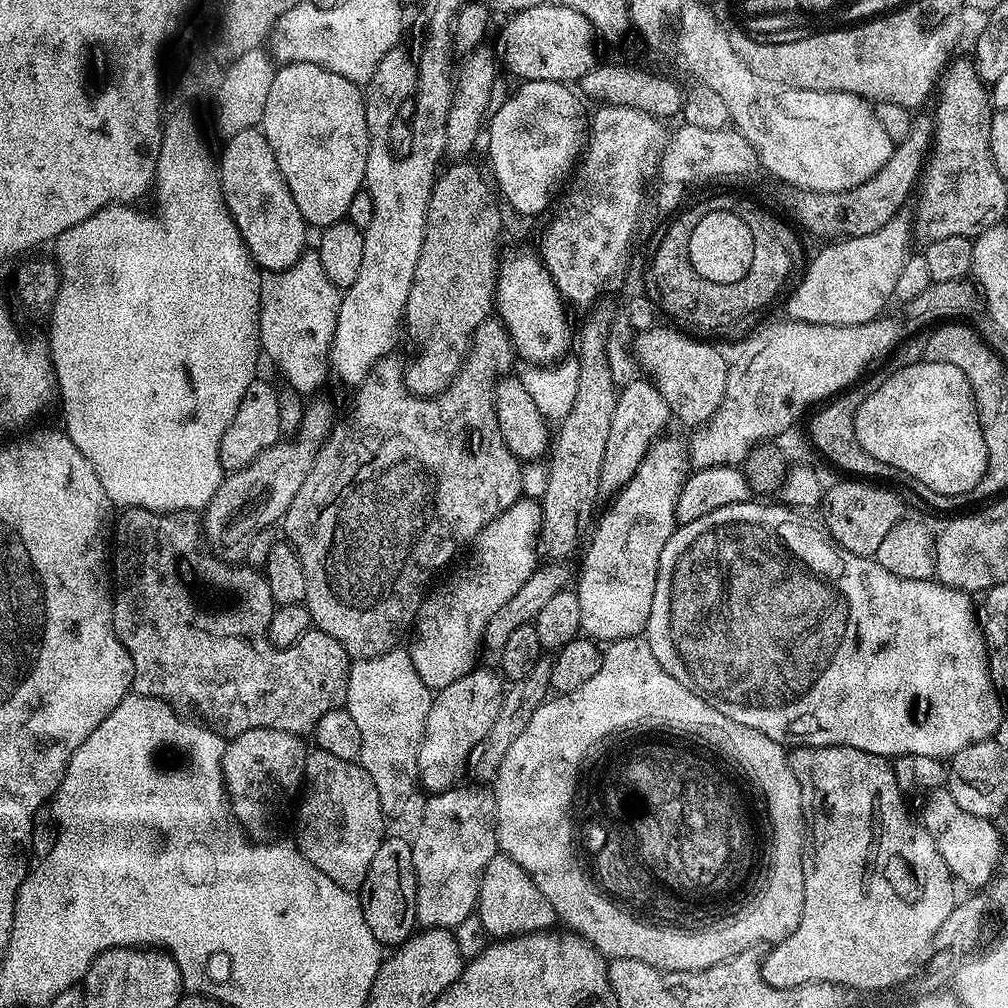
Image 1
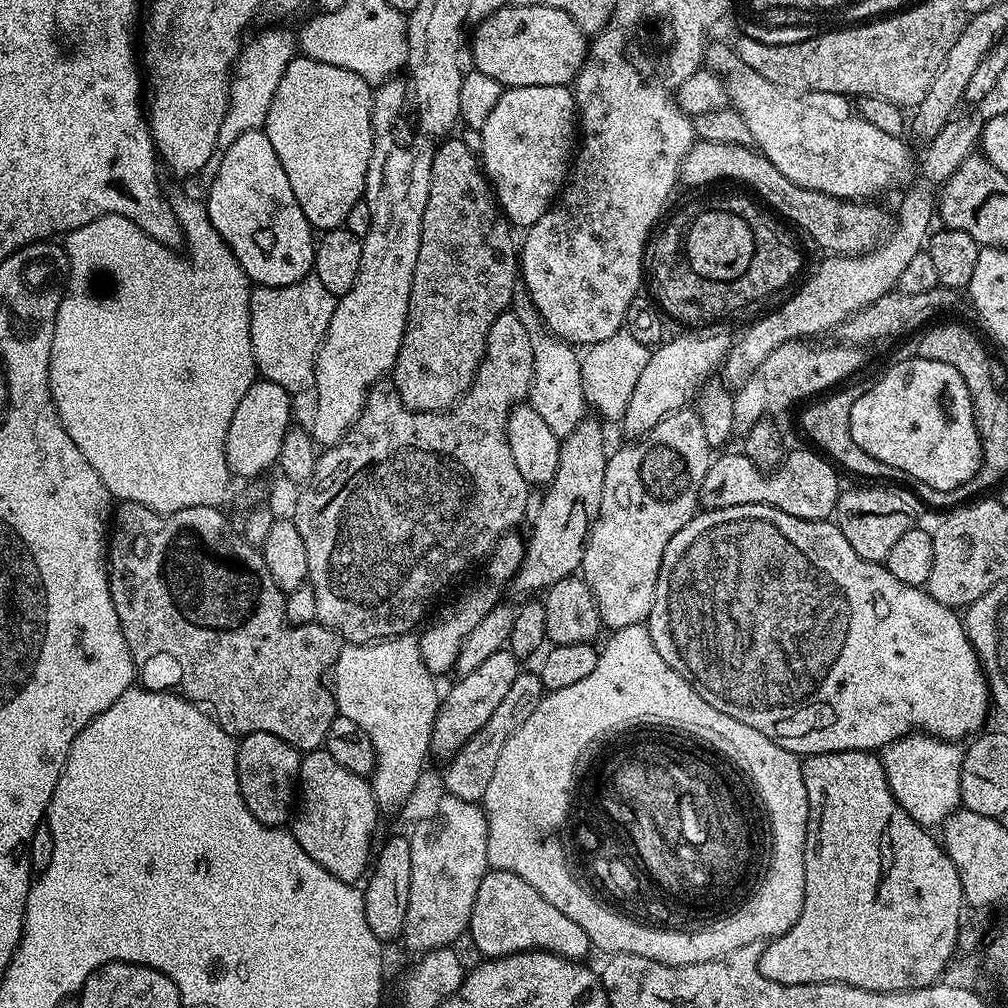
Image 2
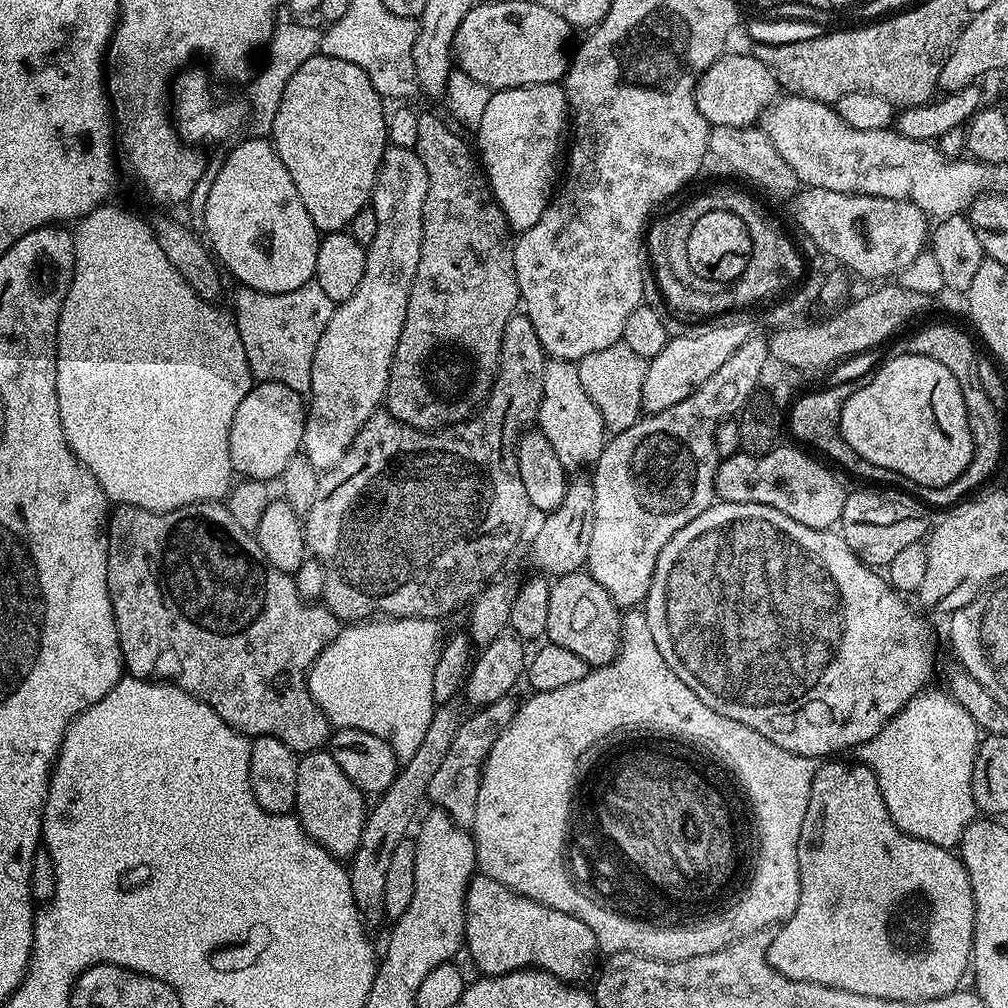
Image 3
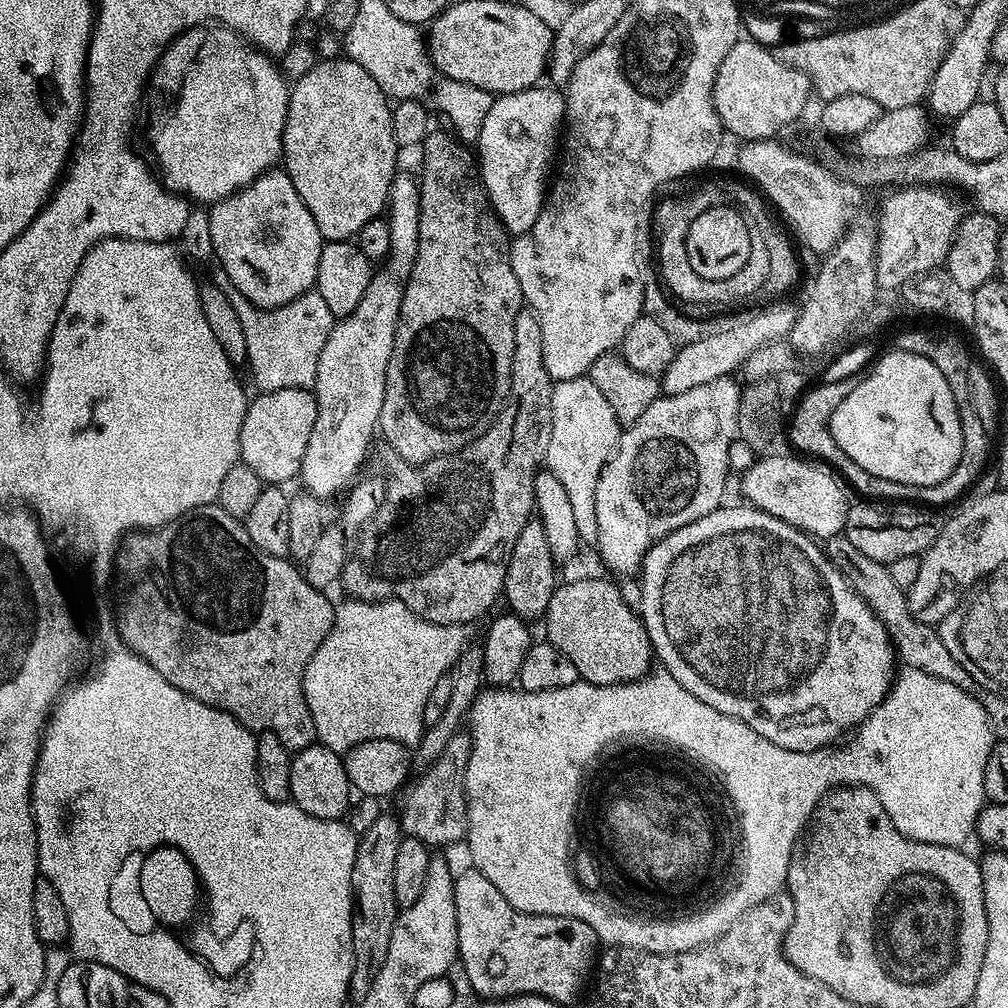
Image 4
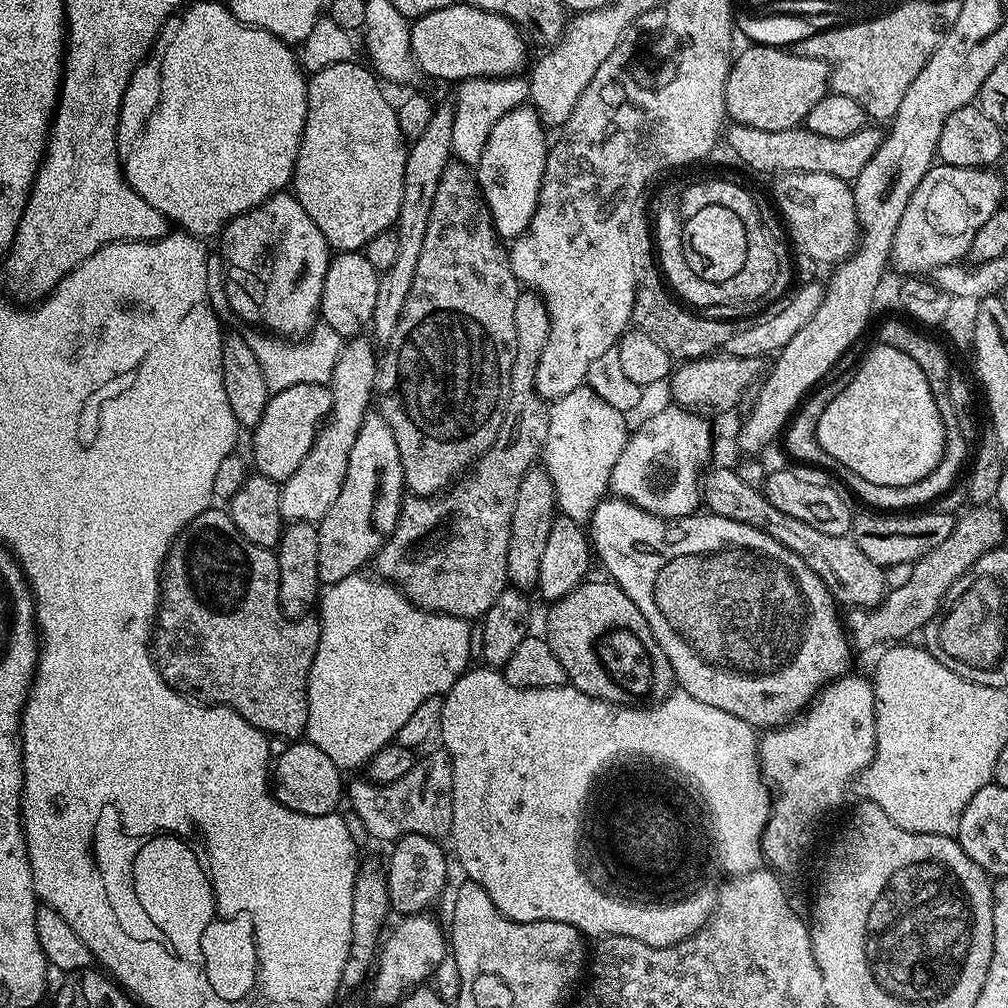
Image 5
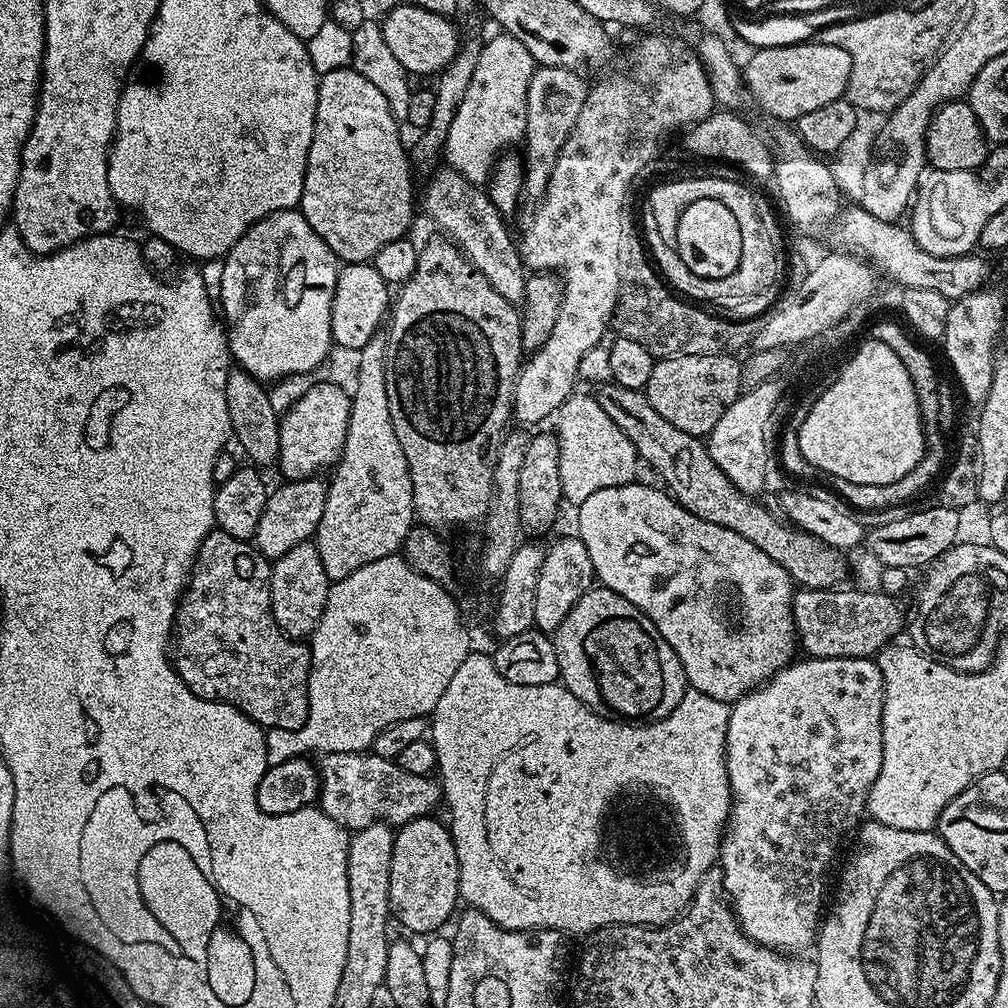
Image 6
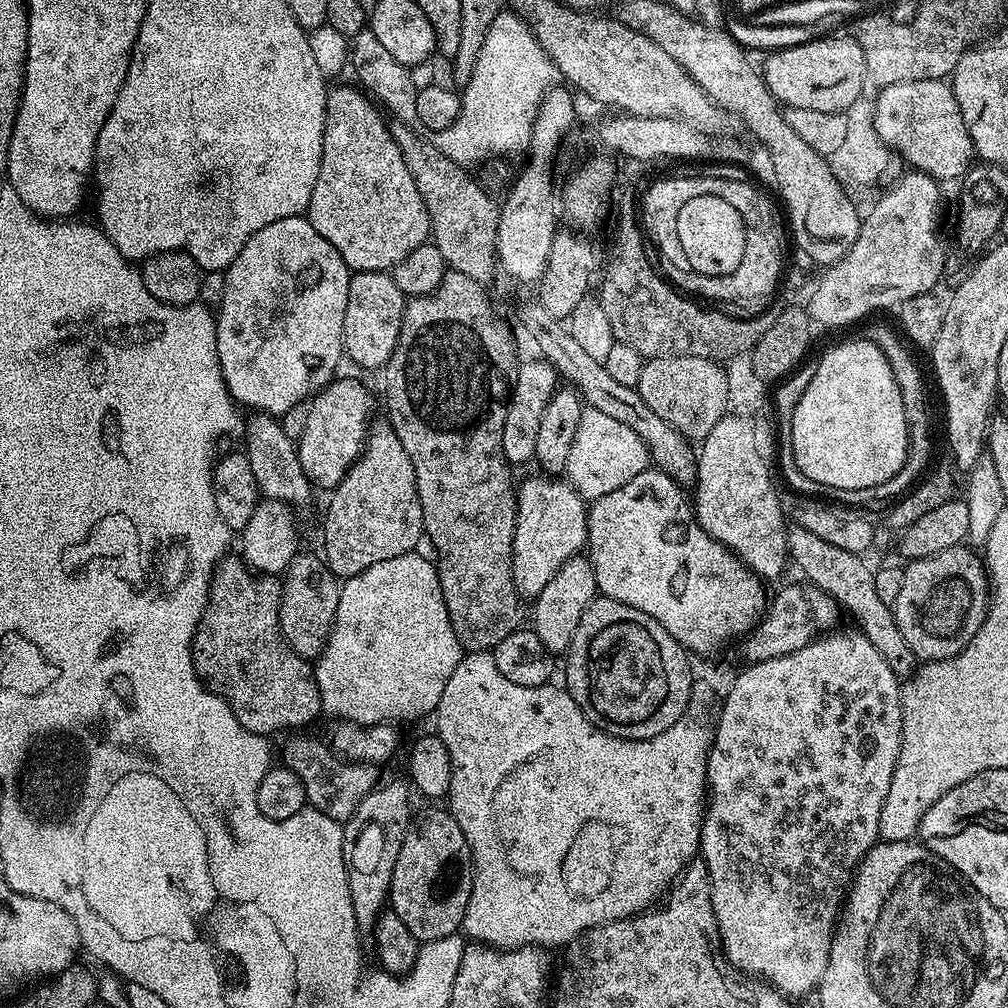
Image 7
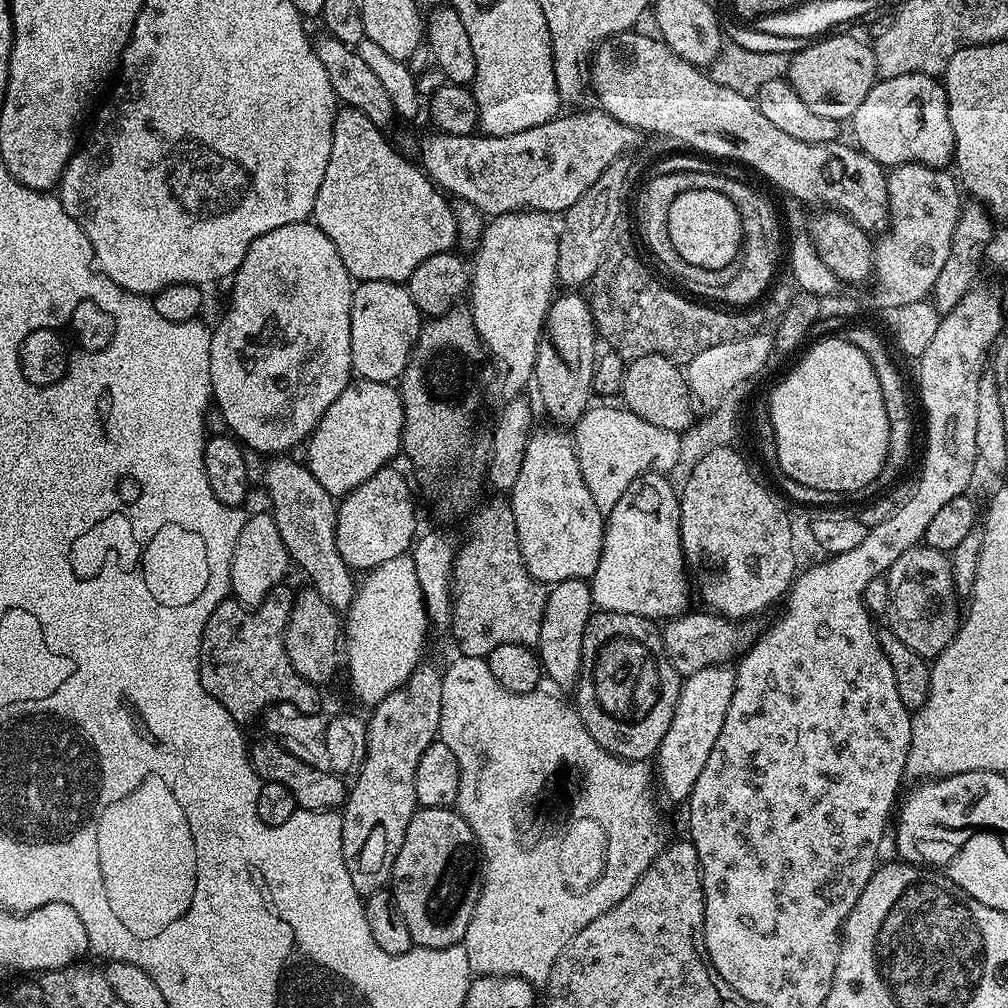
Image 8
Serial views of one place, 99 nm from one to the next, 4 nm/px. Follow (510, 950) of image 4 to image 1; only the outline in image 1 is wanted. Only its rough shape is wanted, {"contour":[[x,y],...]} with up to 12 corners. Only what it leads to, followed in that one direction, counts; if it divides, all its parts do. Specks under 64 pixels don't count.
{"contour":[[498,852],[477,911],[491,937],[545,931],[556,911],[529,873]]}

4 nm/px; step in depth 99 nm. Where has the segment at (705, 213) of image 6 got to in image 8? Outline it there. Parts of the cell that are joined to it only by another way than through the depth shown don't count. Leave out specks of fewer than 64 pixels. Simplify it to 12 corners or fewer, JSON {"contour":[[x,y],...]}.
{"contour":[[686,190],[670,242],[686,263],[729,267],[742,248],[726,194]]}

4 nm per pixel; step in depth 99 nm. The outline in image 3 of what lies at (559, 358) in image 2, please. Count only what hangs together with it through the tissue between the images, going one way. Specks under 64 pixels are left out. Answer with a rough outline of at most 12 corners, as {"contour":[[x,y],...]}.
{"contour":[[573,361],[545,363],[534,415],[564,469],[595,465],[602,414]]}

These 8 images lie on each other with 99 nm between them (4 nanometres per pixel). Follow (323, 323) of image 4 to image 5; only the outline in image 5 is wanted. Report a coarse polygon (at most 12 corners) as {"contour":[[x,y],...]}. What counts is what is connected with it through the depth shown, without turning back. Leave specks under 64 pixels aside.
{"contour":[[317,323],[303,338],[249,331],[269,393],[328,384],[342,338]]}

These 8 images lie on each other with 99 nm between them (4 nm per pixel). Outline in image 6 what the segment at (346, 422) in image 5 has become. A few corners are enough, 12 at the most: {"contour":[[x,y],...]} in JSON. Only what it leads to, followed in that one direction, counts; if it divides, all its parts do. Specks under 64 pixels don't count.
{"contour":[[328,485],[273,487],[254,546],[275,562],[316,535]]}

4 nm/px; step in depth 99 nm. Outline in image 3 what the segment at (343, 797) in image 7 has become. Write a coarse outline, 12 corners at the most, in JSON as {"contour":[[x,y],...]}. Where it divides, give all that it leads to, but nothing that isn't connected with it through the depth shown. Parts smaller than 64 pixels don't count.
{"contour":[[509,694],[460,726],[427,799],[461,826],[476,817],[494,742],[516,716]]}

